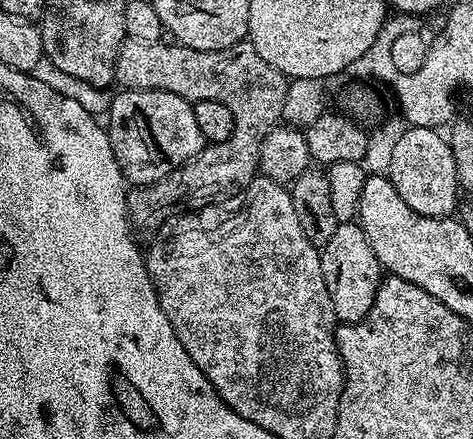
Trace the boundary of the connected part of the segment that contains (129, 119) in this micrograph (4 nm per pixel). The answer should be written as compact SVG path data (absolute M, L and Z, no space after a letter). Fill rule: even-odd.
M121 89L119 93L108 106L106 129L125 183L138 187L162 180L204 149L206 143L194 120L192 103L182 96L154 90Z

